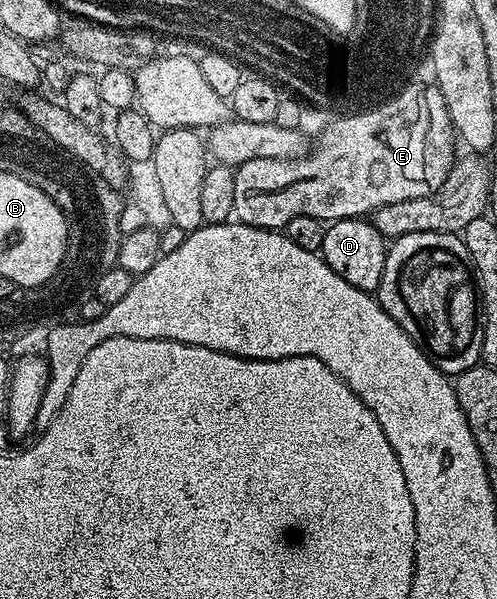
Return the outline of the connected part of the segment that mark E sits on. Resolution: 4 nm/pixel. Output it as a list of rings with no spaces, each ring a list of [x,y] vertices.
[[[406,85],[403,91],[376,108],[365,108],[362,114],[337,118],[321,134],[321,143],[300,158],[264,158],[247,160],[234,169],[234,208],[232,217],[243,226],[280,231],[295,216],[315,216],[326,224],[341,218],[372,215],[387,204],[431,196],[451,172],[455,161],[455,131],[447,104],[436,85]]]

